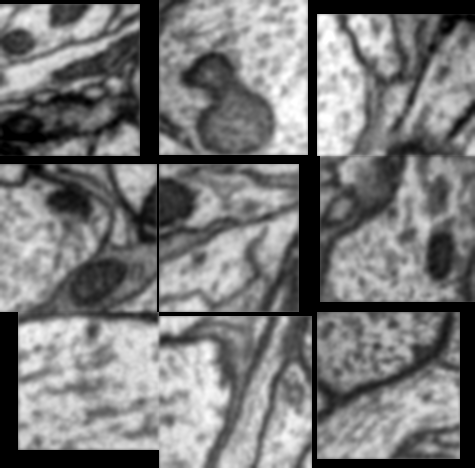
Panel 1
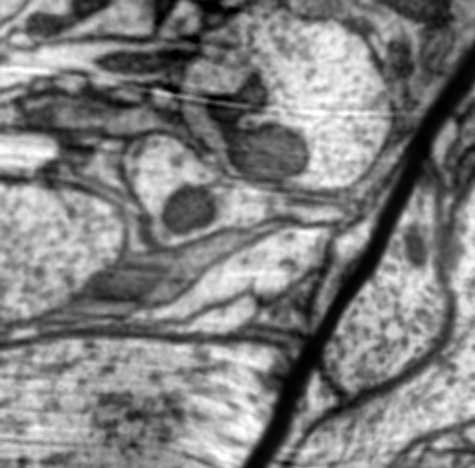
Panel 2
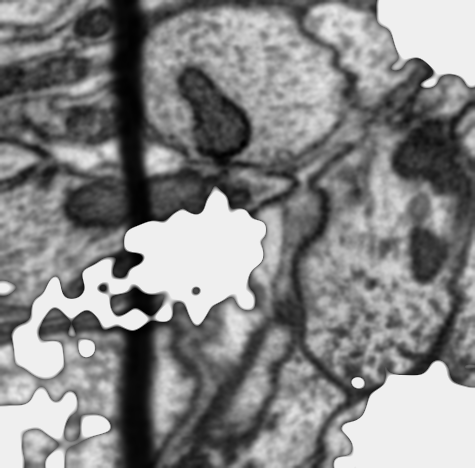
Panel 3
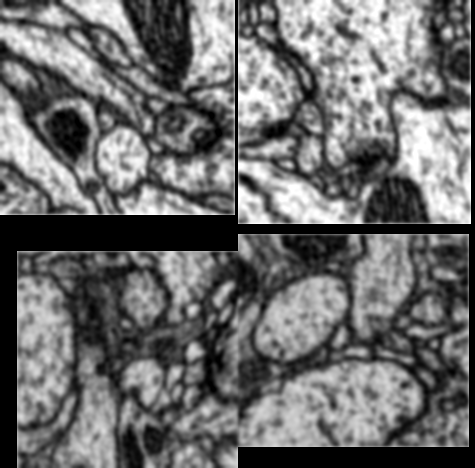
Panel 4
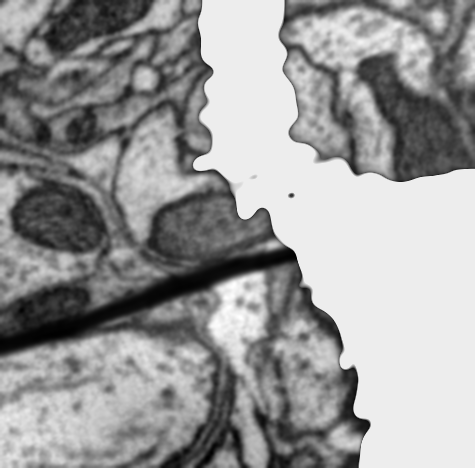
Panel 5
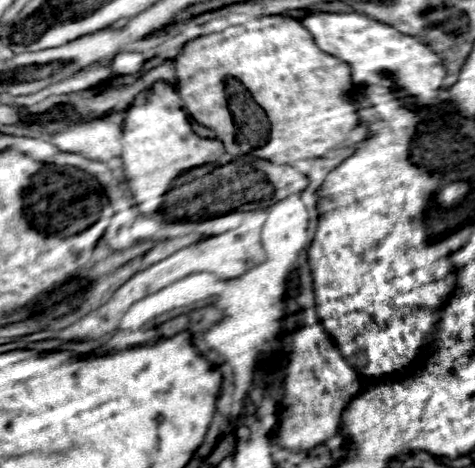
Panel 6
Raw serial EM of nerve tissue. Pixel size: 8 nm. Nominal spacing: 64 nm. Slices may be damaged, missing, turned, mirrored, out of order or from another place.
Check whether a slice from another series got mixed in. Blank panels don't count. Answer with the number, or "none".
4

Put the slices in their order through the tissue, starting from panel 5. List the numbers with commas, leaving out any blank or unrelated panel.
5, 6, 3, 1, 2

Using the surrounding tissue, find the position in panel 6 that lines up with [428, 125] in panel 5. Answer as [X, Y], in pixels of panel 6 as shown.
[443, 119]

